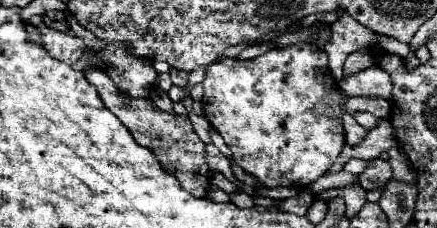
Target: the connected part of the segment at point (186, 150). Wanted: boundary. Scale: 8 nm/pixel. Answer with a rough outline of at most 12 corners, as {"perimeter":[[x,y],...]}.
{"perimeter":[[84,70],[104,106],[162,170],[206,196],[204,142],[186,116],[120,94],[108,72]]}

